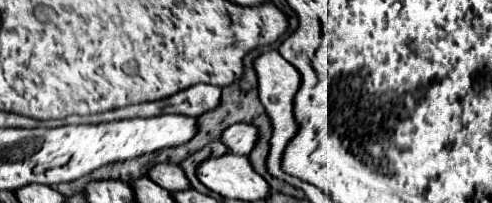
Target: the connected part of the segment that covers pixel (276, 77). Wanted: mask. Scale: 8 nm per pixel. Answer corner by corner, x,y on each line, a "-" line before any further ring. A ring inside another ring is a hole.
275,49
259,55
255,59
255,71
257,71
257,77
259,77
259,99
271,119
271,125
273,125
273,137
271,137
271,151
269,151
269,159
267,159
267,169
271,175
287,181
289,185
295,185
295,177
287,175
283,169
281,169
281,157
283,157
283,151
285,147
289,145
289,141
293,139
293,135
297,133
297,123
295,123
295,117
293,117
293,97
299,89
299,83
301,83
301,77
299,77
299,71
287,63

